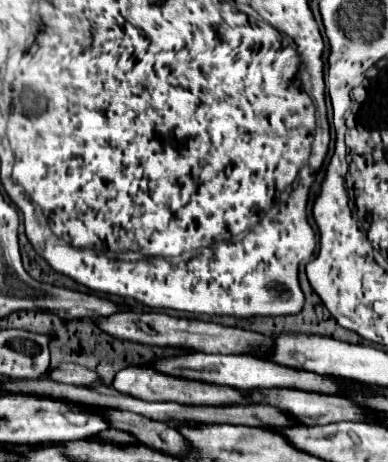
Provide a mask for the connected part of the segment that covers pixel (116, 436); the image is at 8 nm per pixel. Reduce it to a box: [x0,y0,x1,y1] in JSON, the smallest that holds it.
[98,428,136,444]

